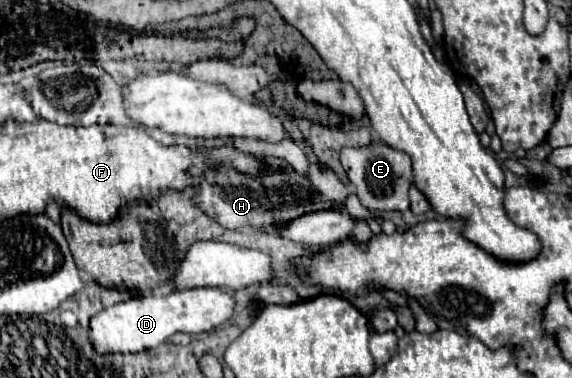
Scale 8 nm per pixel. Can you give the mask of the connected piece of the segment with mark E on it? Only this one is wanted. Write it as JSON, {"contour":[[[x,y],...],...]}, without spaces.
{"contour":[[[372,141],[366,147],[342,147],[342,167],[360,199],[370,211],[406,211],[410,209],[408,189],[412,185],[412,163],[402,151],[392,149],[382,141]]]}

